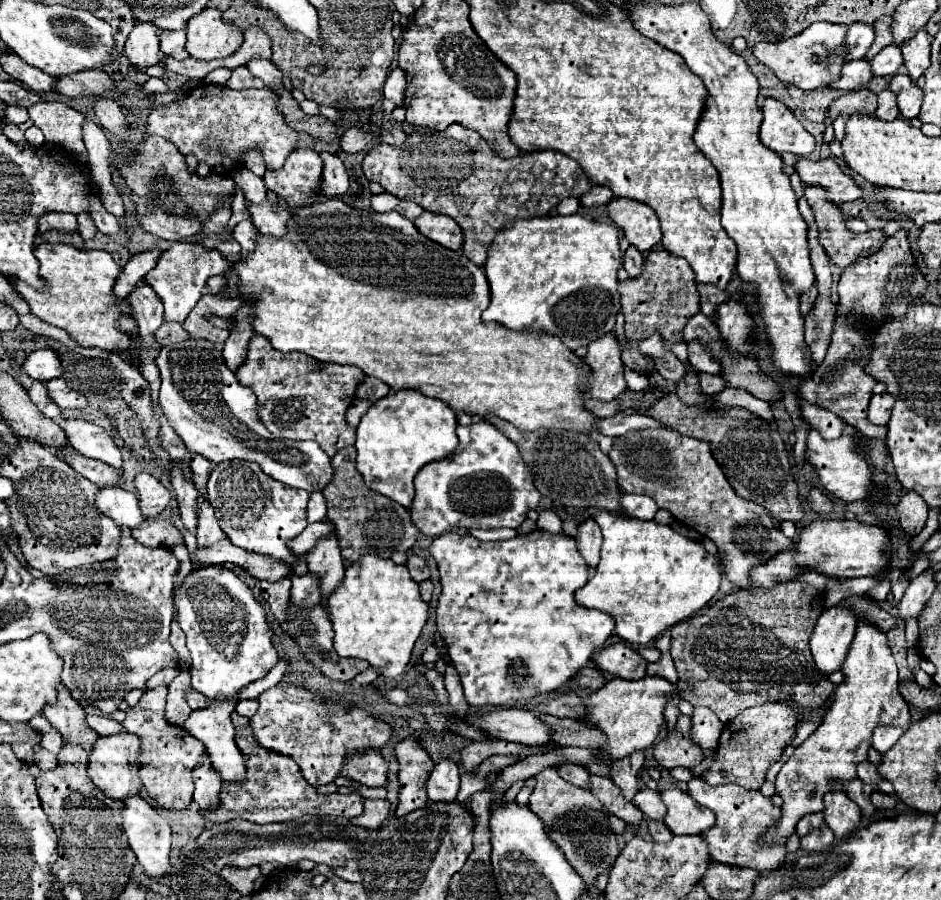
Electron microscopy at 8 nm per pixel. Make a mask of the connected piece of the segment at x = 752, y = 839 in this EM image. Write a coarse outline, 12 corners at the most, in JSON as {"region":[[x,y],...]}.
{"region":[[738,787],[722,801],[698,801],[716,813],[702,837],[714,861],[780,869],[780,849],[756,837],[780,817],[760,791]]}

